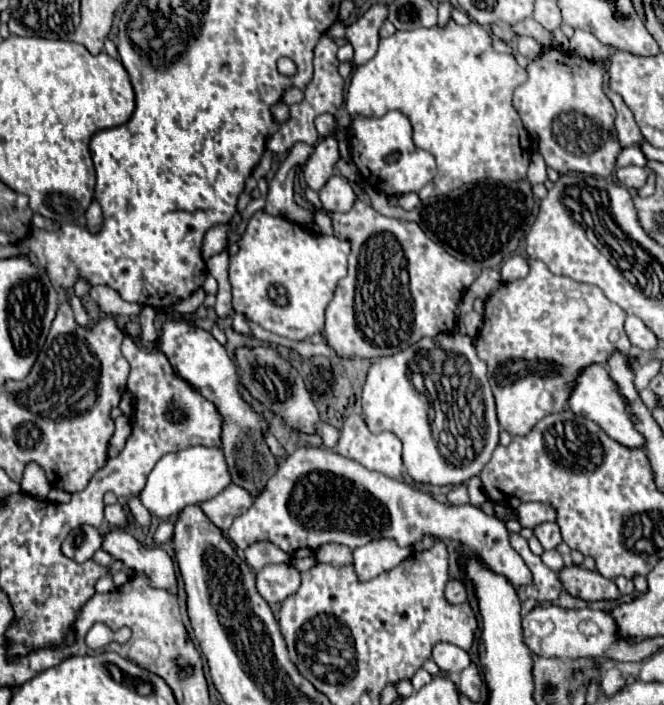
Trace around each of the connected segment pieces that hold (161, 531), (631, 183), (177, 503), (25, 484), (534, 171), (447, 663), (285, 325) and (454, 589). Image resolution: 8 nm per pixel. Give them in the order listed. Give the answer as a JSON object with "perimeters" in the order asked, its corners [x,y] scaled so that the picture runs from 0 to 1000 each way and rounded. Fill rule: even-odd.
{"perimeters":[[[[248,738],[248,740],[242,740],[239,746],[236,746],[236,752],[233,752],[233,769],[252,769],[252,766],[258,766],[258,760],[261,760],[261,743],[255,740],[255,738]]],[[[944,235],[944,238],[935,238],[929,241],[929,255],[935,261],[941,261],[944,267],[956,270],[956,267],[965,267],[974,255],[974,241],[962,238],[962,235]]],[[[288,633],[252,644],[233,658],[230,670],[221,678],[221,689],[212,698],[212,712],[233,732],[255,735],[255,732],[267,732],[282,715],[303,715],[309,709],[318,709],[345,687],[348,687],[348,672],[342,664],[336,635]]],[[[44,655],[38,661],[32,692],[41,701],[47,701],[47,704],[53,704],[59,709],[68,709],[71,706],[71,698],[77,695],[77,687],[74,687],[74,681],[68,675],[68,667],[56,655]]],[[[806,218],[806,221],[800,224],[797,241],[794,241],[794,258],[797,258],[797,261],[818,261],[821,255],[824,255],[824,247],[821,247],[818,221],[815,221],[815,218]]],[[[655,913],[652,936],[664,948],[664,953],[679,953],[679,956],[691,956],[709,942],[706,928],[694,919],[685,919],[682,913]]],[[[387,298],[375,309],[357,349],[360,355],[345,372],[351,440],[435,482],[459,482],[480,471],[505,403],[523,389],[526,346],[505,335],[468,332],[432,309]],[[417,406],[420,411],[426,409],[426,417],[420,417]]],[[[679,823],[670,834],[670,848],[676,857],[697,857],[703,851],[703,837],[700,837],[697,826]]]]}

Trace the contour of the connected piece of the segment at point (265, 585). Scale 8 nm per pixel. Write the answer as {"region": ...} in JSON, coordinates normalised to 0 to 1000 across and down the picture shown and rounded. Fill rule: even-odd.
{"region":[[[405,800],[387,814],[387,837],[405,854],[426,854],[450,837],[453,814],[432,800]]]}

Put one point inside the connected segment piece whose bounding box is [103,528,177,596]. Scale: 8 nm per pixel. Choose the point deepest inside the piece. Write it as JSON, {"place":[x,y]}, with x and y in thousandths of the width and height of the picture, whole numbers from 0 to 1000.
{"place":[233,799]}

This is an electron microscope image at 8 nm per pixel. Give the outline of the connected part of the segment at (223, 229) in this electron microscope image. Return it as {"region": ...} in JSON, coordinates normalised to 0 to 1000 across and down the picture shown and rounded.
{"region":[[[330,318],[312,326],[306,338],[306,366],[315,369],[321,360],[330,360],[342,343],[342,318]]]}

